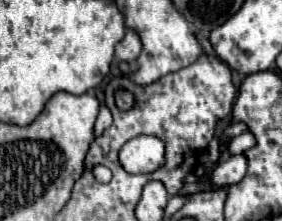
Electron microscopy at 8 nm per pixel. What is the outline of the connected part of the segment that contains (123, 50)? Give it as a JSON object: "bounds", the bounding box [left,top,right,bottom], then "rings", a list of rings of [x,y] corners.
{"bounds":[115,30,141,62],"rings":[[[127,30],[125,38],[119,42],[119,46],[115,48],[115,58],[117,60],[125,60],[125,62],[133,62],[139,54],[141,54],[141,38],[135,30]]]}

